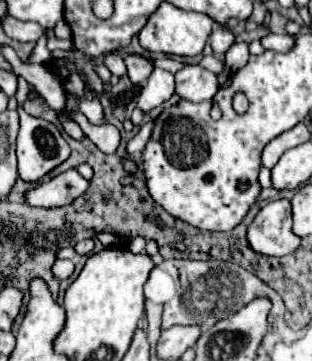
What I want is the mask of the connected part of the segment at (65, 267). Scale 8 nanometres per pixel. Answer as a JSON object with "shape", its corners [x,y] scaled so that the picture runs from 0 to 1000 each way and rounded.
{"shape":[[[179,720],[167,737],[167,753],[186,776],[205,776],[237,753],[237,726],[231,720]]]}

